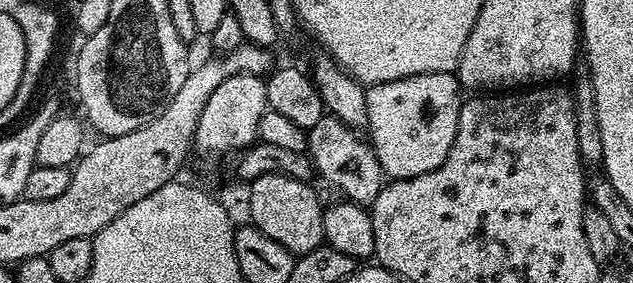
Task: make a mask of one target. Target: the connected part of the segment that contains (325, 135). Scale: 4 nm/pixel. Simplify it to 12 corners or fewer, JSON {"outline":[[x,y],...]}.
{"outline":[[324,115],[306,147],[343,198],[374,204],[384,174],[359,130]]}

